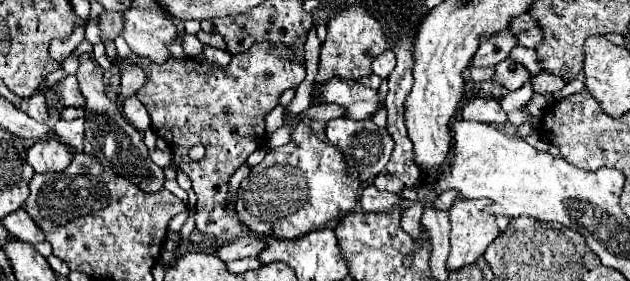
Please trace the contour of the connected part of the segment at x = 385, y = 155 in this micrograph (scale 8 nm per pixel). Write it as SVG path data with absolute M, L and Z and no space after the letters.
M335 118L327 122L325 128L327 140L339 148L341 154L345 154L343 158L347 160L347 164L351 168L355 168L359 172L359 178L363 182L369 182L369 178L375 178L389 162L391 158L391 150L393 150L393 140L387 134L385 128L379 128L371 122L371 118L355 122L355 120L347 120L347 118Z

